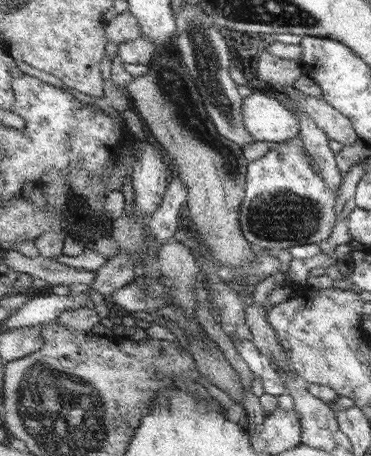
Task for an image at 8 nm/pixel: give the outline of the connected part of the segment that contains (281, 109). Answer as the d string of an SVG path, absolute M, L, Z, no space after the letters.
M264 89L253 91L244 98L242 117L256 141L280 143L301 135L298 115L292 109L286 109L273 95L265 95Z

